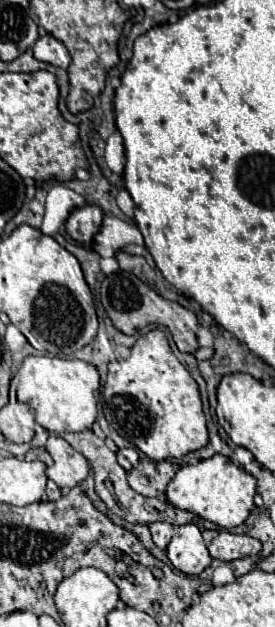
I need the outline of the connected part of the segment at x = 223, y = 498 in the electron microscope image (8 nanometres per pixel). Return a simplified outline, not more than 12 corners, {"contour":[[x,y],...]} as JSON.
{"contour":[[230,457],[182,465],[168,501],[218,527],[242,525],[256,477]]}

